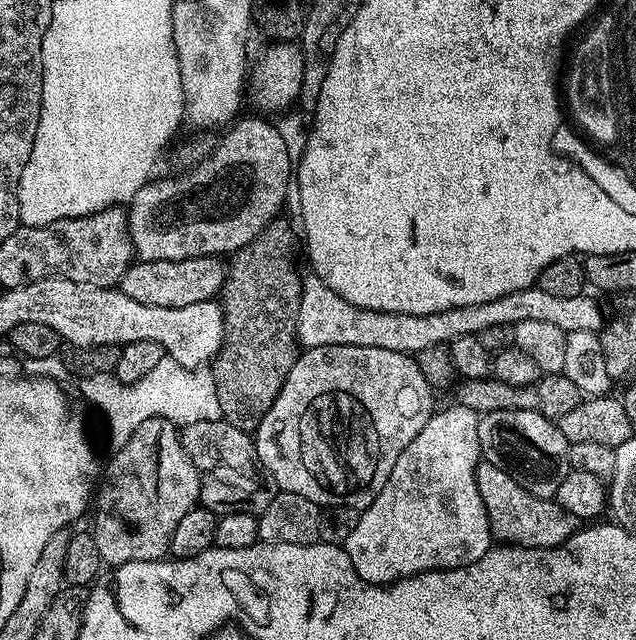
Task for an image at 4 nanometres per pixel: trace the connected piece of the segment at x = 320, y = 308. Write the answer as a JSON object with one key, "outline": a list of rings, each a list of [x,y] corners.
{"outline":[[[309,273],[304,276],[301,284],[301,300],[297,310],[297,342],[302,348],[322,347],[323,345],[355,345],[367,349],[391,349],[391,353],[403,353],[416,357],[423,349],[446,346],[451,341],[455,341],[455,337],[477,336],[479,332],[491,325],[512,325],[519,321],[548,321],[566,333],[571,331],[600,332],[603,326],[601,307],[589,296],[589,293],[582,293],[575,297],[554,297],[543,288],[534,285],[522,291],[507,293],[503,297],[495,297],[495,301],[483,301],[483,305],[463,305],[459,309],[447,309],[443,313],[427,313],[426,315],[383,313],[371,309],[359,309],[355,305],[343,301],[343,297],[339,297],[339,293],[335,293],[335,289],[328,287],[317,275]]]}

